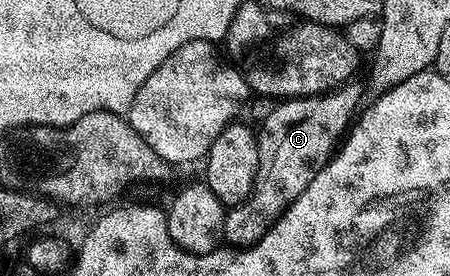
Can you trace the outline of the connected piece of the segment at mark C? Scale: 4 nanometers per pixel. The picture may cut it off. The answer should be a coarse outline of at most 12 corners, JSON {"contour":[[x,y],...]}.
{"contour":[[364,89],[273,104],[258,175],[224,214],[229,246],[258,243],[327,167]]}

